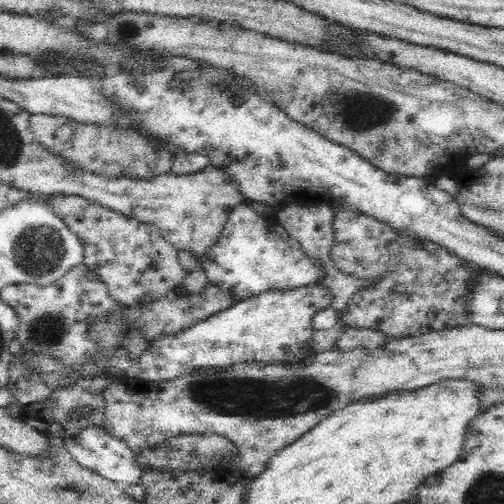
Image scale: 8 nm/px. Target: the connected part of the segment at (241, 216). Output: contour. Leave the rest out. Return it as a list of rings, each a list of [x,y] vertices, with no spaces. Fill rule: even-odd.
[[[249,203],[240,204],[230,212],[215,243],[201,254],[199,268],[206,273],[208,282],[220,288],[222,292],[227,292],[233,298],[234,303],[254,298],[268,291],[288,291],[320,284],[321,280],[321,268],[304,256],[298,241],[290,237],[284,225],[280,226],[280,223],[276,224],[276,222],[268,224],[262,215],[256,215],[250,209]]]

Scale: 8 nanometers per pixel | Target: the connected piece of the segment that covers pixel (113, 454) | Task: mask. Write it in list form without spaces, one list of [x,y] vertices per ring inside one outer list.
[[[87,429],[77,436],[64,439],[63,447],[80,466],[98,472],[100,476],[125,487],[139,484],[141,468],[134,462],[133,452],[122,439],[116,438],[104,429]]]

